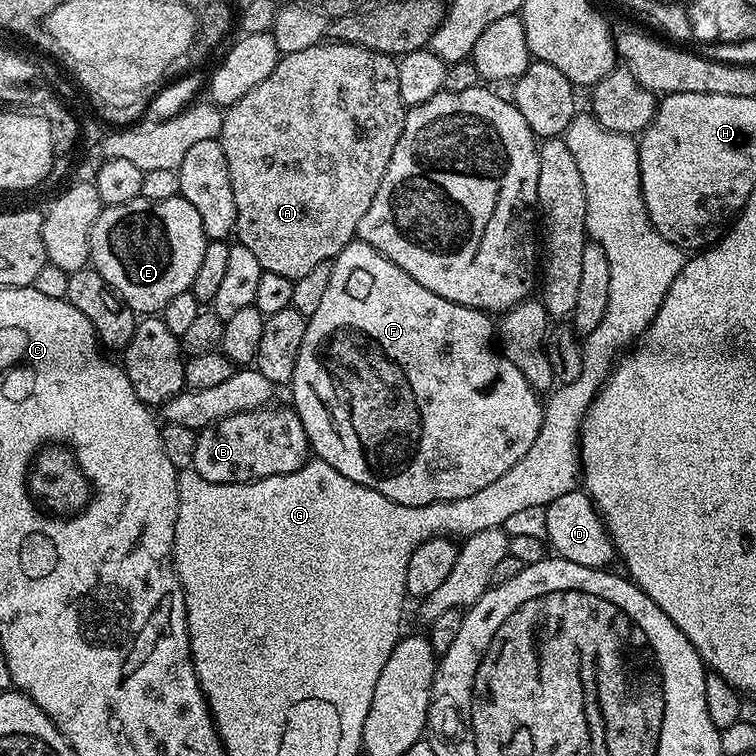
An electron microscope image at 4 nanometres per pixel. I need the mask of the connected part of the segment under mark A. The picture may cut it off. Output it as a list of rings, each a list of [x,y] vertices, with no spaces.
[[[321,42],[310,46],[310,50],[283,53],[280,61],[276,63],[276,69],[270,74],[270,78],[258,82],[258,86],[254,86],[254,90],[250,90],[250,94],[242,94],[242,98],[238,98],[238,102],[229,104],[223,109],[224,121],[222,122],[222,130],[220,131],[218,139],[222,150],[226,150],[226,166],[230,170],[230,186],[234,190],[234,206],[236,207],[236,231],[234,236],[239,244],[246,246],[246,250],[251,250],[251,252],[254,253],[254,258],[258,258],[258,266],[262,266],[265,272],[282,274],[286,278],[297,280],[298,278],[302,278],[302,274],[309,272],[310,266],[318,266],[318,262],[335,260],[339,252],[341,252],[351,240],[357,239],[356,231],[358,230],[358,222],[362,222],[362,214],[366,214],[366,210],[370,210],[370,202],[374,202],[374,194],[378,194],[378,186],[386,174],[386,166],[390,166],[390,154],[394,154],[394,146],[398,146],[398,138],[402,134],[406,106],[402,102],[402,94],[398,94],[398,70],[396,66],[397,61],[393,59],[393,57],[382,54],[381,52],[375,52],[369,48],[363,48],[357,44]]]

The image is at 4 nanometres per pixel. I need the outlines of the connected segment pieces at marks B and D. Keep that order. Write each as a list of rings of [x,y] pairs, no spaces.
[[[276,407],[251,408],[199,429],[191,471],[206,478],[206,482],[219,484],[245,484],[274,474],[297,472],[310,459],[308,435],[295,408]]]
[[[573,490],[554,498],[542,512],[544,515],[544,532],[547,543],[557,557],[570,562],[578,562],[578,566],[607,569],[613,559],[617,559],[616,543],[604,525],[604,517],[596,511],[595,504],[583,490]]]

